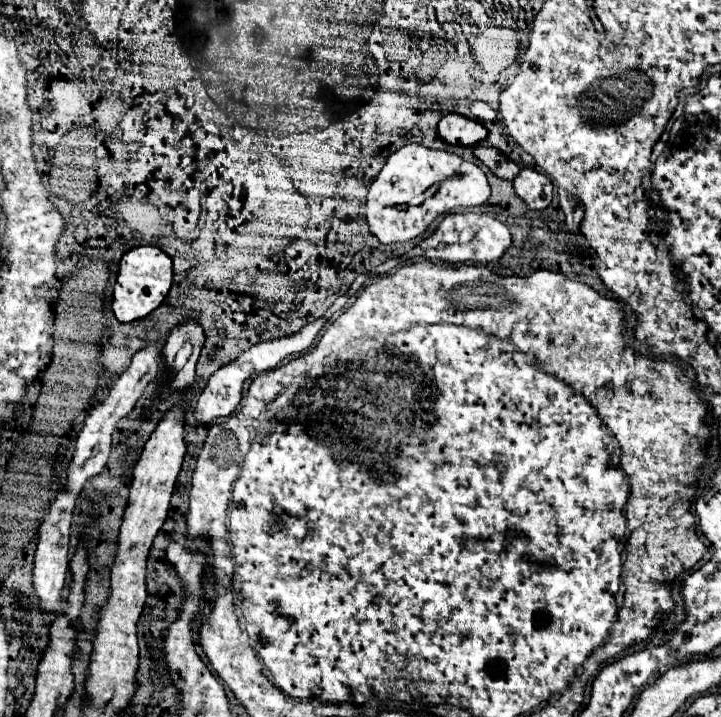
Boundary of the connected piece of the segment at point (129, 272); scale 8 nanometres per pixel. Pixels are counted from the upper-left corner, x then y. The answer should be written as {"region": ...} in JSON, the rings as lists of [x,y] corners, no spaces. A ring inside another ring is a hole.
{"region":[[[137,246],[123,254],[119,262],[119,274],[113,288],[113,314],[119,322],[131,322],[147,316],[167,296],[173,282],[171,258],[157,246]]]}

